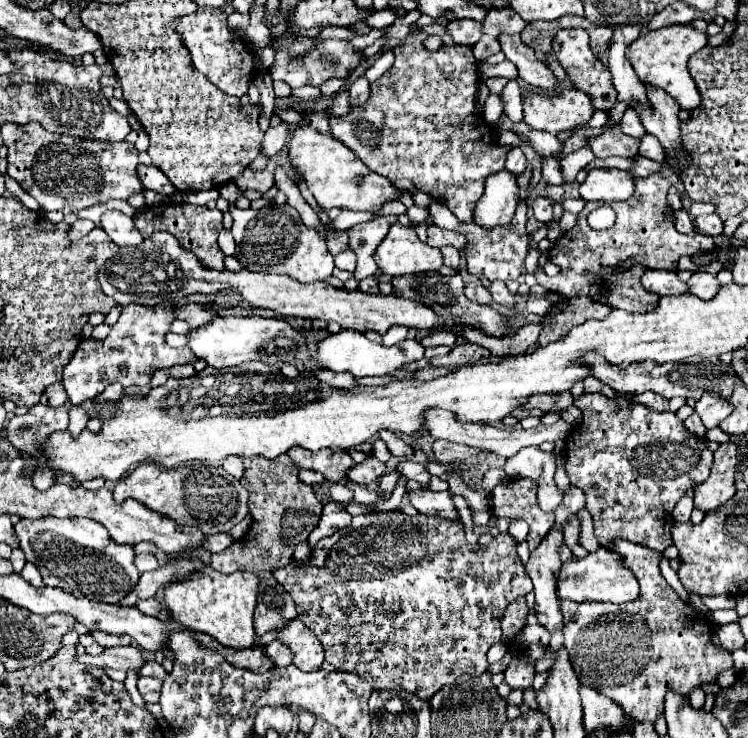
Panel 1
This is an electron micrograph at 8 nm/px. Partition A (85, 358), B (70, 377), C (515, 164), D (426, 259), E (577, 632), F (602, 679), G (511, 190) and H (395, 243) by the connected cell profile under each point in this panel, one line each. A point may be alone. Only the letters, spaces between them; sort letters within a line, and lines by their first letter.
A B
C
D H
E F
G

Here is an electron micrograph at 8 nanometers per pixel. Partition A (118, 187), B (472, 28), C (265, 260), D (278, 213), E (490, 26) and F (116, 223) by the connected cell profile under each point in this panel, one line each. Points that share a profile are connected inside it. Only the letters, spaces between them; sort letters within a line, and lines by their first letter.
A
B
C D
E
F

